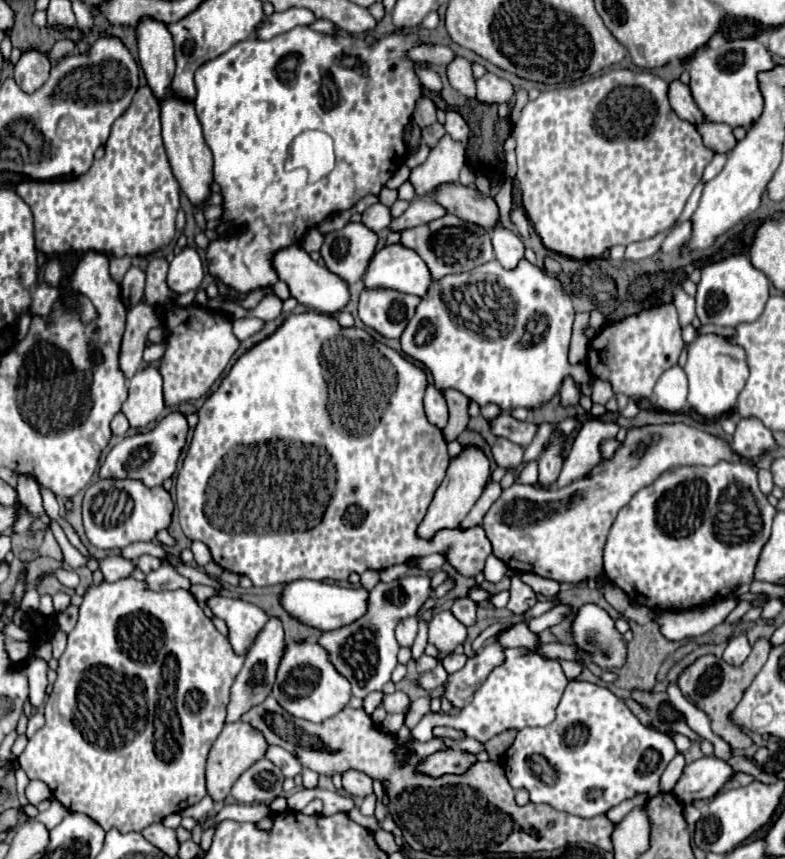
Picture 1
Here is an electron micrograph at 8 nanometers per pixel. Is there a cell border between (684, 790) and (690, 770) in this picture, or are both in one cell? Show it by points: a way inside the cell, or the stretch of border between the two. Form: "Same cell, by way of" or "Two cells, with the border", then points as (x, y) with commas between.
Same cell, by way of (688, 780)

